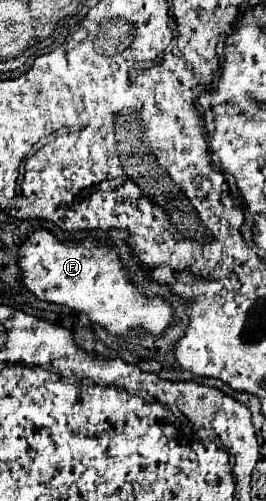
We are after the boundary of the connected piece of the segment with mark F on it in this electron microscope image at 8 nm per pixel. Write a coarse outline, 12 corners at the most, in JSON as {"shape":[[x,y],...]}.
{"shape":[[39,229],[19,249],[25,287],[113,335],[161,335],[173,309],[129,283],[95,239]]}

